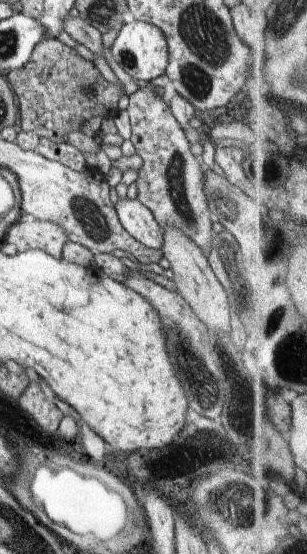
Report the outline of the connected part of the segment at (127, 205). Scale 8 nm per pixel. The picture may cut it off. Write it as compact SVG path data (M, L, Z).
M119 199L116 203L116 212L130 239L138 245L143 244L149 249L163 247L162 227L155 221L152 211L149 211L139 199Z

